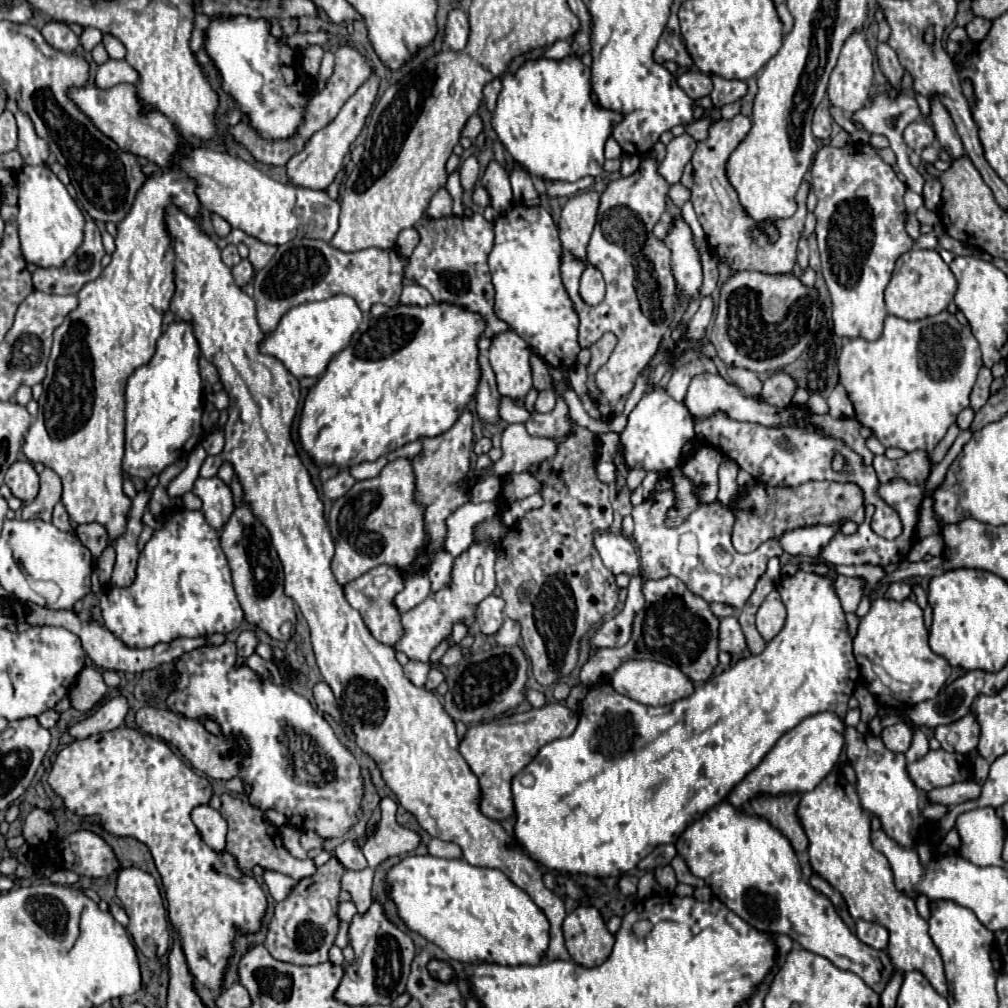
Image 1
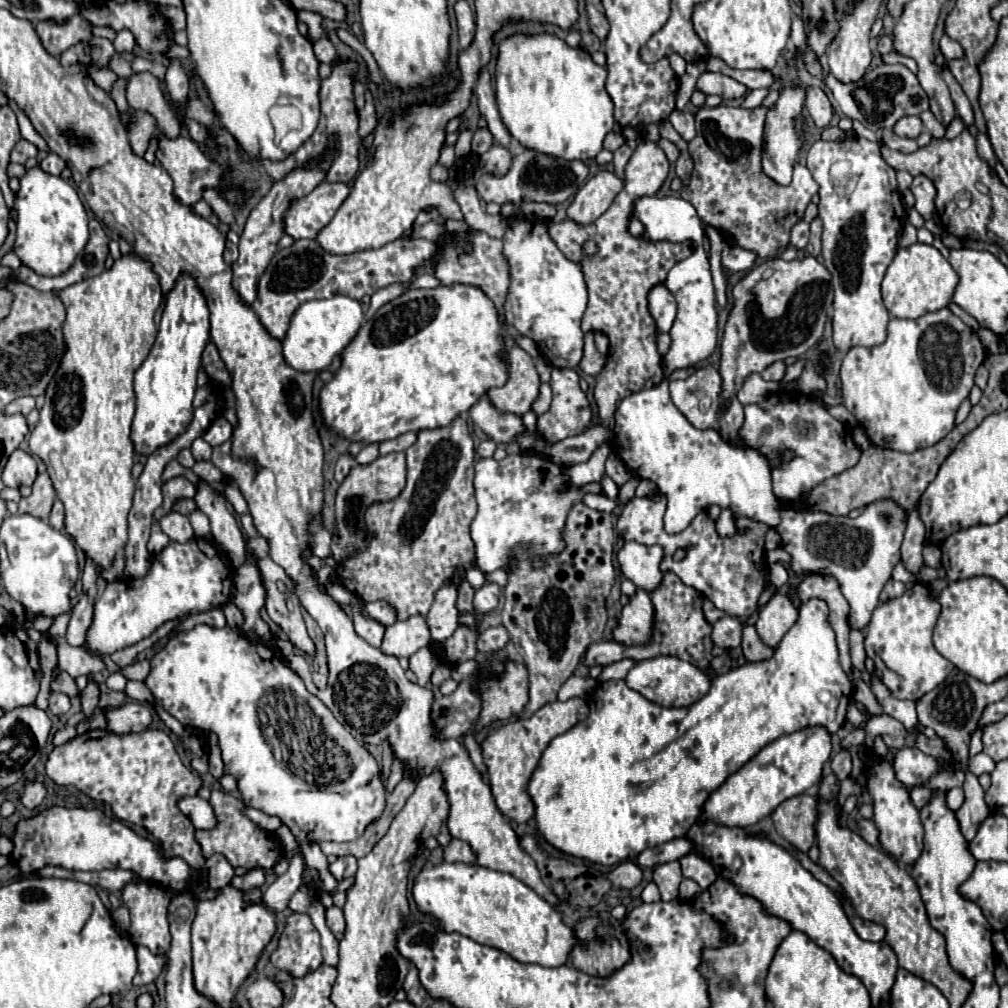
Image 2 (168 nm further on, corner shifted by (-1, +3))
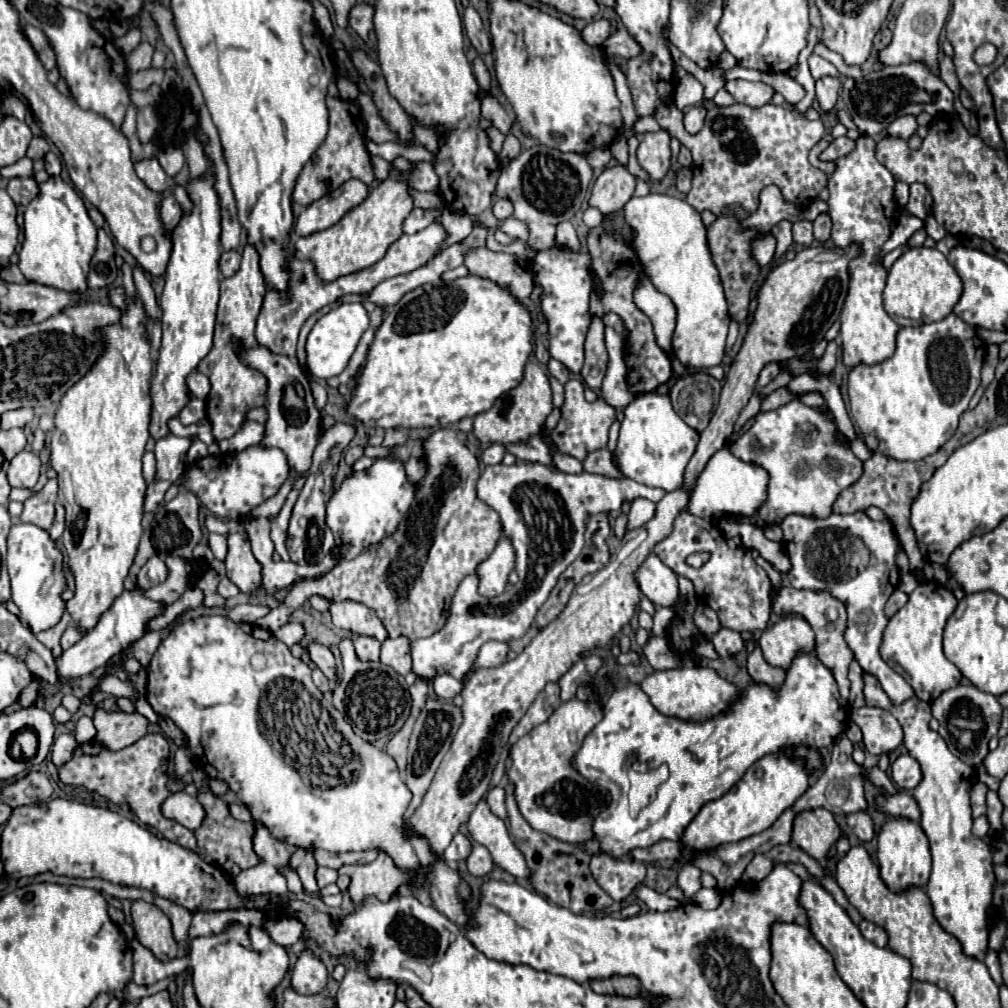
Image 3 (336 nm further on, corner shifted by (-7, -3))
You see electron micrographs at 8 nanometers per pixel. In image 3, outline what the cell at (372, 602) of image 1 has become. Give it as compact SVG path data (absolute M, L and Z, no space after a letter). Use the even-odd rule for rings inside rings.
M358 635L358 637L354 639L354 647L356 647L356 655L360 655L360 659L378 661L382 643L380 643L378 639L372 639L372 637L364 637L364 635Z

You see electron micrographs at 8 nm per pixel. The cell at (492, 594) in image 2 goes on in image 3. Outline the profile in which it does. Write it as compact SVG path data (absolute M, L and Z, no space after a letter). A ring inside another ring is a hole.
M500 539L494 553L480 563L478 577L480 577L480 595L484 597L496 597L502 595L508 583L508 575L514 569L514 549L508 543L508 539Z

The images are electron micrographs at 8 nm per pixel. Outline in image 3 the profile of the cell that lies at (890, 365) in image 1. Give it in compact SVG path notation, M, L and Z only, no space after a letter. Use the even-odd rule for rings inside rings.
M954 313L942 321L924 323L920 327L902 327L896 335L896 351L890 359L876 365L860 363L848 377L850 413L868 449L898 461L918 461L936 453L958 429L958 419L968 409L968 401L980 385L984 355L986 343L976 335L972 325Z

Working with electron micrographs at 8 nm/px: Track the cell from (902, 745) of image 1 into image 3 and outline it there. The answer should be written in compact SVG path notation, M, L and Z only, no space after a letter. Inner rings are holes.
M880 707L852 709L850 719L862 729L866 751L872 755L890 753L904 741L902 725L886 709Z

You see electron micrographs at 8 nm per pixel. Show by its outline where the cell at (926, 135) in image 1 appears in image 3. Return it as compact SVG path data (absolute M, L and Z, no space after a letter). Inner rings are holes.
M906 115L906 117L896 119L896 123L892 123L892 127L888 127L888 135L908 141L916 133L916 129L918 129L916 119L912 115Z

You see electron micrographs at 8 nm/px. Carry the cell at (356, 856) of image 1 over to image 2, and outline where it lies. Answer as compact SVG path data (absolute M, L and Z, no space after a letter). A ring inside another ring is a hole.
M338 857L332 865L330 865L330 873L342 881L342 879L348 879L356 873L358 865L356 865L356 859L354 857Z

